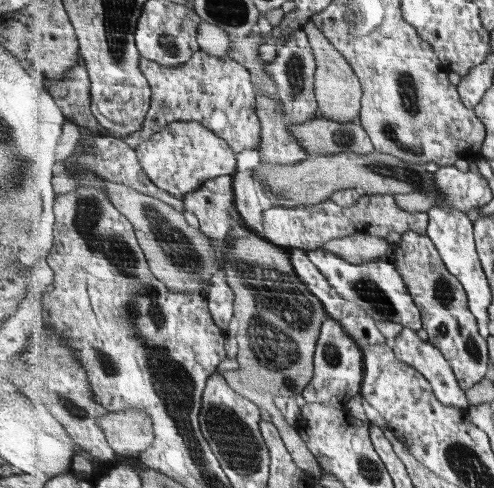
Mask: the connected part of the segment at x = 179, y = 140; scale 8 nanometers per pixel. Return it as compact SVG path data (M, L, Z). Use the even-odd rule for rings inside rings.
M177 121L156 132L151 139L141 142L137 156L145 174L163 190L175 198L185 200L185 194L199 190L205 182L220 176L233 175L237 164L237 153L220 135L209 127L195 121Z

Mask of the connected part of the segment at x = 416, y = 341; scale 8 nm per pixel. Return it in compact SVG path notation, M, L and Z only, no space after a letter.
M405 327L405 330L402 330L401 334L395 338L393 341L393 350L395 350L397 358L400 358L403 362L409 363L409 366L421 371L421 374L424 374L425 378L428 378L429 382L432 383L436 397L442 403L445 403L445 406L452 406L458 409L470 409L471 402L469 402L469 396L461 388L461 384L449 360L445 358L445 355L439 347L430 343L428 340L421 340L415 332L416 330Z

